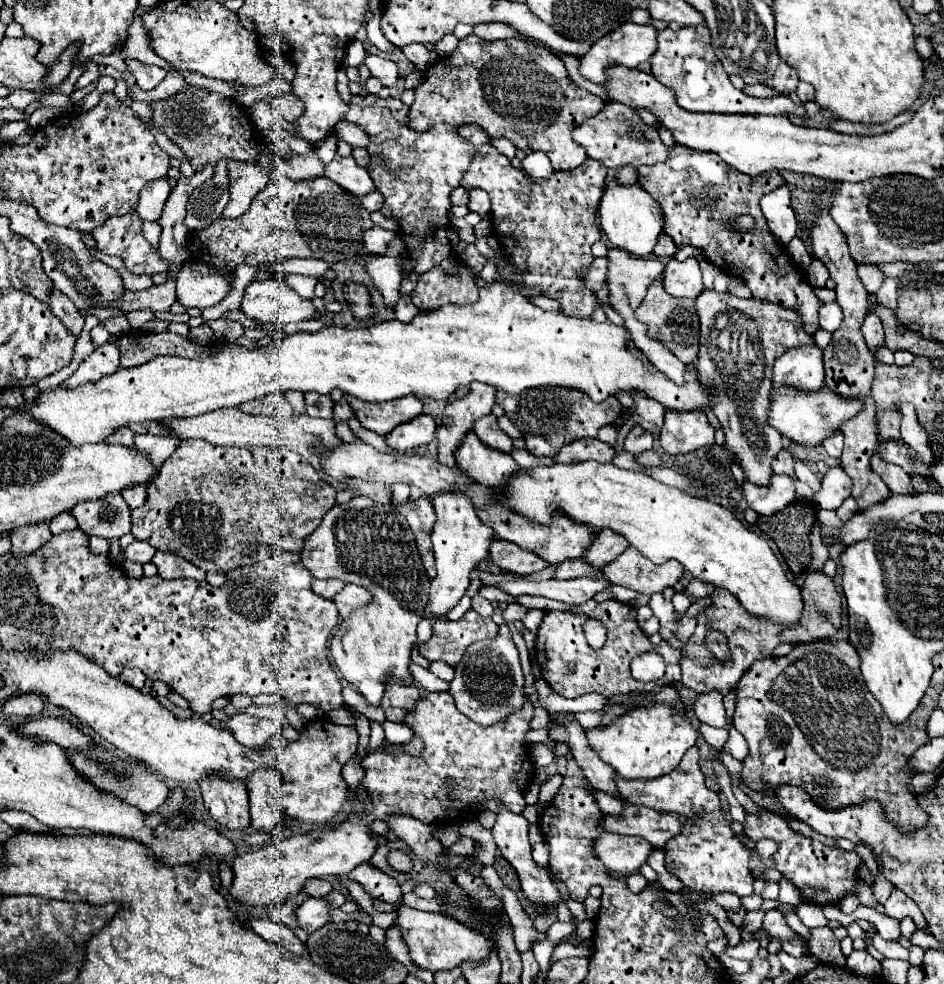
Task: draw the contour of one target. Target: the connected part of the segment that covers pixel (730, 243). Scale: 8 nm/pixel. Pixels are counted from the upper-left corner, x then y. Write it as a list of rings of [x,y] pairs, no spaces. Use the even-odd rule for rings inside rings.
[[[672,144],[668,148],[668,158],[664,162],[638,168],[638,184],[662,206],[664,234],[668,234],[678,248],[700,248],[704,256],[722,272],[742,278],[750,286],[754,298],[798,310],[806,332],[814,334],[820,328],[818,310],[824,302],[816,296],[814,286],[808,284],[802,270],[792,264],[786,248],[774,240],[760,210],[760,198],[782,182],[784,178],[776,170],[762,176],[740,174],[722,162],[718,154],[698,152],[680,144]],[[738,214],[754,216],[756,230],[746,234],[732,232],[728,218]]]

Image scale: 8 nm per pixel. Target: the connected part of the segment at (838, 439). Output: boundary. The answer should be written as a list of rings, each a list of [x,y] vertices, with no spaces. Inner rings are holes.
[[[834,432],[834,434],[830,434],[826,440],[824,440],[824,448],[826,448],[826,452],[832,456],[832,458],[840,458],[840,454],[842,454],[842,442],[844,442],[844,436],[842,436],[842,432]]]

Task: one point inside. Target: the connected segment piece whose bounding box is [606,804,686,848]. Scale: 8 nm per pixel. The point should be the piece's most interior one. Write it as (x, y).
(657, 827)

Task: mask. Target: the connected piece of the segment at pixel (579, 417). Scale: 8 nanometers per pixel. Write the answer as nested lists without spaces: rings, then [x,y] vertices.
[[[528,388],[516,396],[502,390],[496,392],[496,404],[504,408],[504,414],[522,432],[526,448],[534,456],[556,456],[562,446],[580,438],[598,438],[602,426],[614,424],[624,416],[624,408],[616,396],[608,396],[602,402],[590,402],[590,396],[572,388]]]

